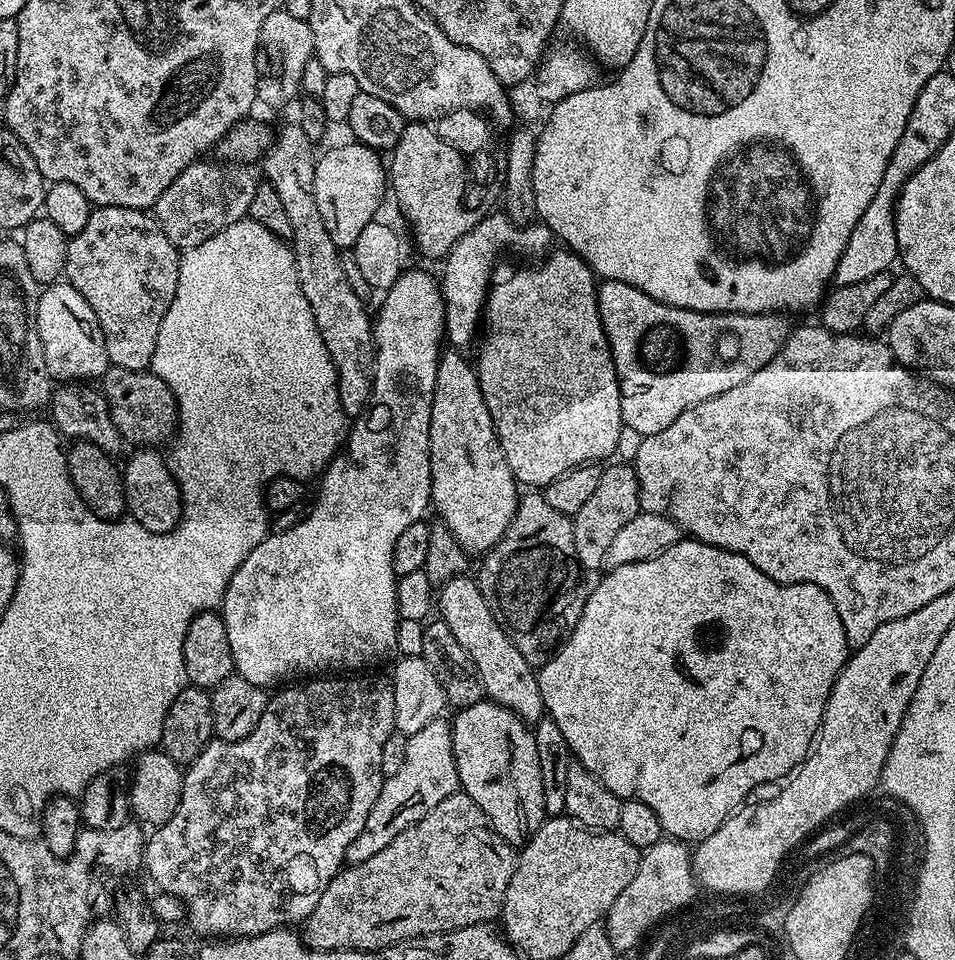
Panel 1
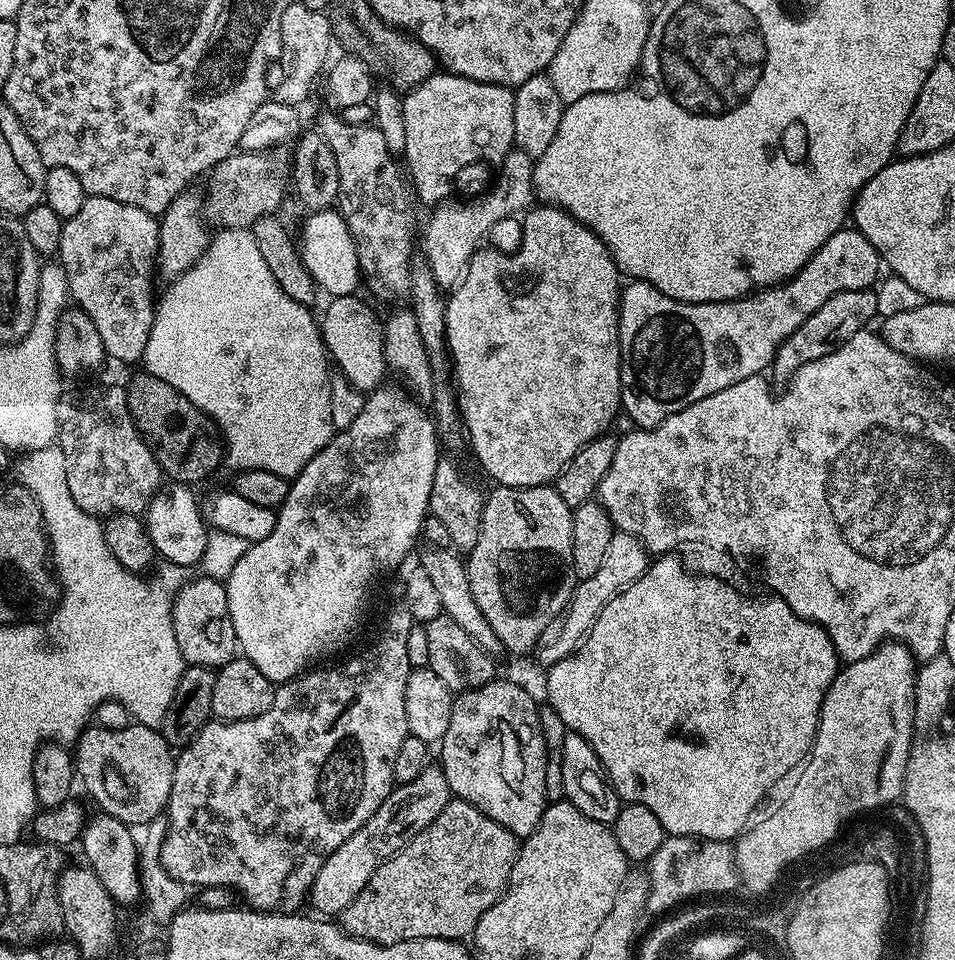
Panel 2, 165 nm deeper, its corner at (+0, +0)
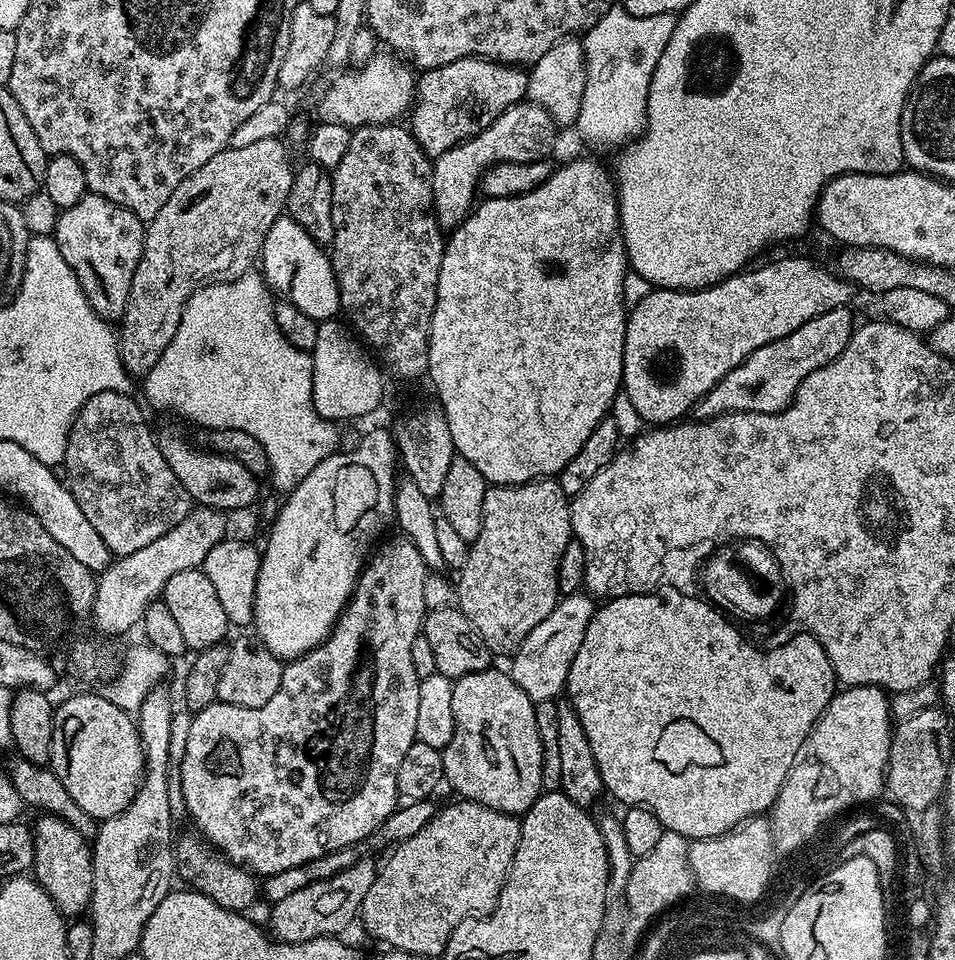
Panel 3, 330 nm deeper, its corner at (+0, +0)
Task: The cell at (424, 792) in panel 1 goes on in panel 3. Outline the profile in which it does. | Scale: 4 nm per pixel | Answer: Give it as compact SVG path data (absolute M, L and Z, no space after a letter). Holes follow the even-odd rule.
M360 858L329 880L315 880L310 886L302 886L302 890L294 890L294 894L282 898L282 902L271 905L271 935L281 944L301 944L319 936L335 937L343 928L350 927L352 920L354 924L362 906L362 898L366 898L376 874L374 864L372 868L370 861Z

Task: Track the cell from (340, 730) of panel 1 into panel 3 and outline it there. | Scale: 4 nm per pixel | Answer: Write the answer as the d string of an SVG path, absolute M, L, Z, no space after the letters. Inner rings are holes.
M399 543L386 545L380 553L377 551L365 563L352 597L348 599L344 613L337 618L332 633L317 648L311 648L304 656L298 656L295 660L284 664L282 686L278 686L278 694L274 694L274 698L270 698L266 706L243 708L217 702L192 716L186 754L181 764L182 795L185 798L187 819L192 819L196 823L195 831L220 855L225 856L232 864L239 864L241 868L248 869L257 877L273 876L282 870L290 870L290 866L302 866L314 858L322 858L334 850L359 845L359 840L360 843L367 841L368 837L373 835L380 824L386 822L389 814L395 812L398 807L396 790L398 765L402 763L406 750L410 750L410 746L417 741L418 686L421 680L414 674L410 646L414 638L421 635L424 626L426 609L422 602L422 582L426 582L430 571L424 565L422 554L418 554L413 544Z

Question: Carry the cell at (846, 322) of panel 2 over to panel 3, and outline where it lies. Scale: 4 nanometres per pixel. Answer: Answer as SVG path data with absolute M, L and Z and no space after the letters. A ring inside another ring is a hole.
M851 307L826 310L826 314L818 314L810 318L810 322L802 322L798 330L786 334L786 338L778 338L774 342L766 342L766 346L758 346L754 354L746 357L725 378L719 380L710 391L695 405L692 414L698 420L711 420L728 412L757 412L758 414L774 414L787 408L796 397L798 386L814 370L834 362L842 350L850 342L854 331Z

